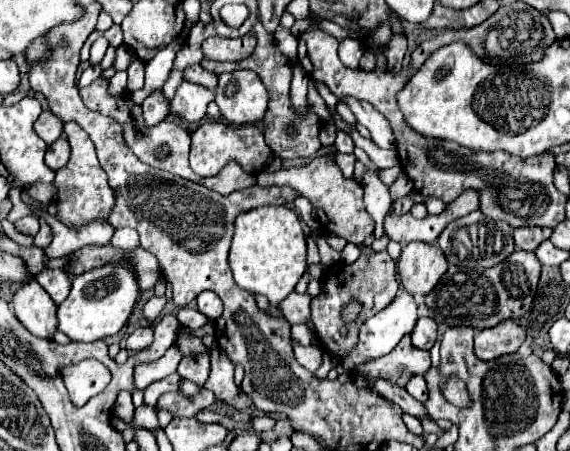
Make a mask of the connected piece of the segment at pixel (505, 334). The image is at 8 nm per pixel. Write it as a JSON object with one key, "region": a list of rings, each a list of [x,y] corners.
{"region":[[[508,319],[498,327],[476,333],[474,355],[482,361],[492,361],[506,353],[516,353],[524,341],[526,341],[524,329],[516,321]]]}

